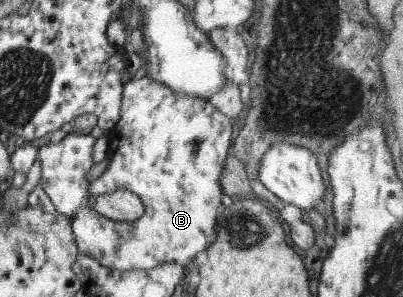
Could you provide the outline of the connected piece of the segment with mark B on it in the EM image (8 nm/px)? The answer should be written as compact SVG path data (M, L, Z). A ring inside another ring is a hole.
M148 76L136 80L131 78L123 85L123 88L120 120L109 135L108 168L97 178L97 180L93 180L91 185L89 185L89 195L87 195L87 202L89 202L89 205L78 209L70 218L71 230L74 234L76 245L78 246L78 252L86 253L89 257L97 260L106 268L121 271L129 271L132 269L147 270L167 263L181 264L181 266L185 267L189 262L195 260L199 252L204 252L205 249L208 249L209 244L215 240L217 214L221 212L221 209L225 208L222 204L222 198L225 192L223 192L223 187L221 187L221 175L223 170L225 170L225 162L227 162L232 147L231 136L233 136L233 134L231 119L217 111L208 99L199 98L198 96L187 96L175 92L166 84L161 84ZM125 191L133 192L141 199L144 215L140 216L137 220L134 220L133 222L111 220L110 218L99 214L96 210L91 209L91 204L93 204L93 200L95 200L97 196Z

